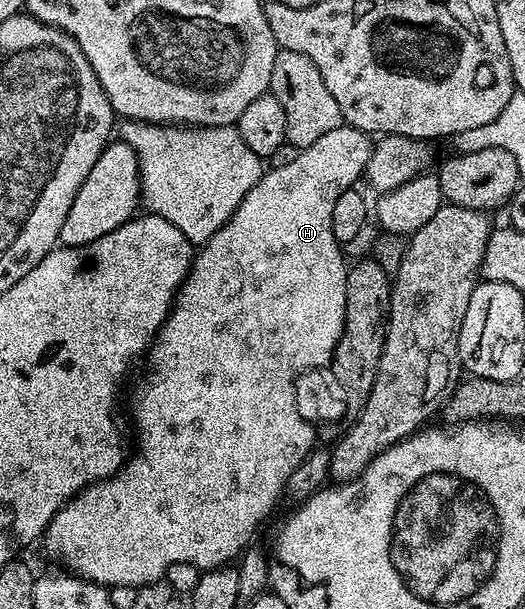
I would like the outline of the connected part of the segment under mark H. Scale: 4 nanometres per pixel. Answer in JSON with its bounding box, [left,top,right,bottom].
[42,126,373,590]

